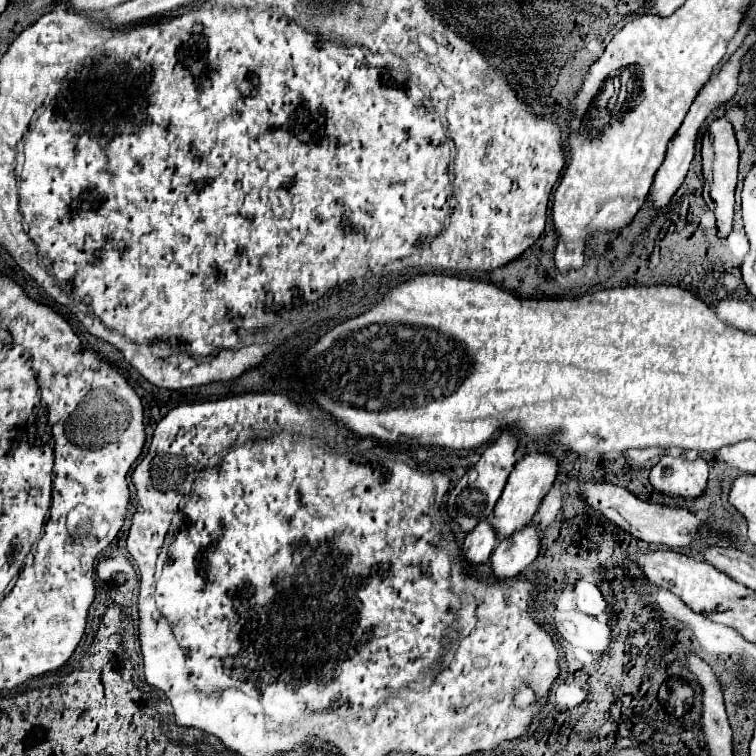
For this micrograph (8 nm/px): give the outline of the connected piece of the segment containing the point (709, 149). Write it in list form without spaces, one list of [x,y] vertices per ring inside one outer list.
[[[716,119],[702,137],[702,171],[704,171],[702,195],[708,209],[712,209],[716,215],[716,227],[720,239],[726,239],[730,235],[734,223],[734,189],[736,189],[738,159],[740,159],[740,151],[732,125],[726,119]]]

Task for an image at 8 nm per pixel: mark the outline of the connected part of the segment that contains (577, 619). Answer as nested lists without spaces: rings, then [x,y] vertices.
[[[550,609],[550,617],[554,619],[558,633],[574,647],[582,647],[598,655],[604,655],[612,649],[614,635],[606,621],[582,615],[578,611],[564,613],[558,609]]]

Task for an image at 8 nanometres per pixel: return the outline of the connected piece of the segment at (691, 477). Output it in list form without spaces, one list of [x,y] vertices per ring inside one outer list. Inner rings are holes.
[[[666,455],[650,471],[652,487],[668,497],[696,499],[706,491],[706,479],[708,463],[702,457],[684,461]]]

